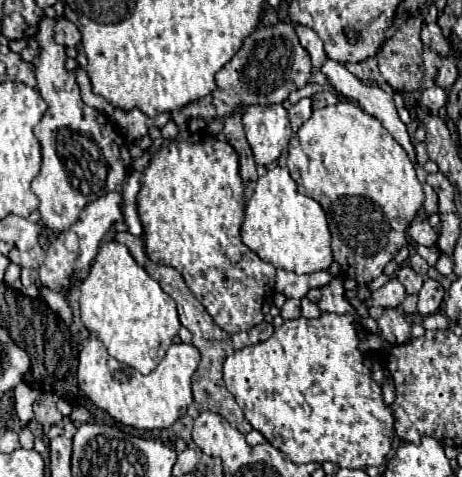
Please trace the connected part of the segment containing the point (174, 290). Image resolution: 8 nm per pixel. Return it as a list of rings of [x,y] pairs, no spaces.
[[[117,233],[115,239],[117,239],[119,243],[123,243],[123,245],[129,249],[129,253],[133,255],[133,259],[161,285],[161,289],[163,289],[169,297],[173,297],[173,301],[177,303],[177,311],[179,311],[179,321],[181,321],[181,325],[185,325],[185,327],[193,333],[193,345],[195,345],[195,347],[199,349],[199,353],[201,353],[201,363],[199,363],[199,367],[197,367],[197,371],[195,371],[195,375],[193,375],[193,405],[189,407],[189,411],[187,411],[181,419],[177,419],[177,421],[173,423],[175,435],[181,437],[181,439],[185,439],[185,441],[187,441],[187,447],[195,447],[193,437],[191,437],[193,421],[195,421],[195,417],[197,417],[199,413],[203,413],[203,411],[217,411],[217,409],[215,409],[215,403],[221,405],[221,409],[219,409],[217,413],[219,413],[221,417],[225,417],[225,419],[229,421],[229,425],[235,427],[239,433],[247,435],[247,433],[251,431],[251,425],[247,423],[247,419],[243,417],[243,411],[239,409],[237,401],[235,401],[233,395],[225,389],[225,383],[223,383],[223,363],[225,363],[227,355],[237,349],[237,347],[233,345],[233,335],[221,331],[221,329],[213,323],[213,319],[209,317],[209,313],[205,311],[205,307],[193,297],[193,293],[187,289],[183,277],[181,277],[173,267],[165,267],[165,265],[157,265],[157,263],[149,261],[149,257],[145,255],[145,245],[143,245],[143,239],[141,239],[141,237],[133,237],[131,233]]]

